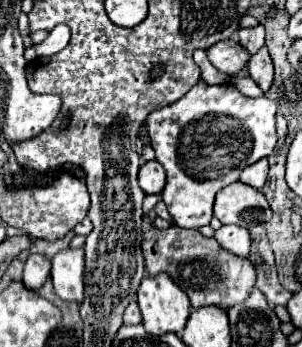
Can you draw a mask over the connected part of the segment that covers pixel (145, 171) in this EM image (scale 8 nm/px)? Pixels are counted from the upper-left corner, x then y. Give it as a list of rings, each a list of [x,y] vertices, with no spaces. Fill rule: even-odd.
[[[156,160],[144,162],[138,172],[138,182],[140,182],[140,188],[144,190],[144,194],[160,194],[166,184],[164,168]]]

